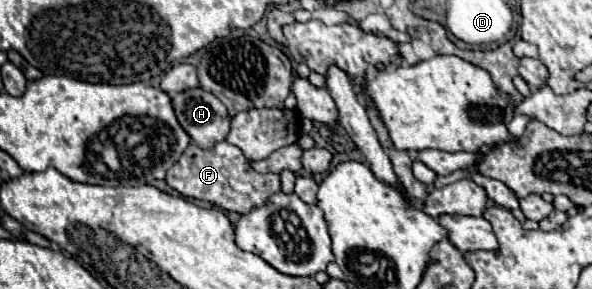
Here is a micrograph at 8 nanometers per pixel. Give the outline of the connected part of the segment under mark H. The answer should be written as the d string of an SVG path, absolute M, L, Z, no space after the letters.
M188 89L176 93L172 103L180 125L198 147L210 149L226 139L230 131L230 117L218 97L202 89Z

